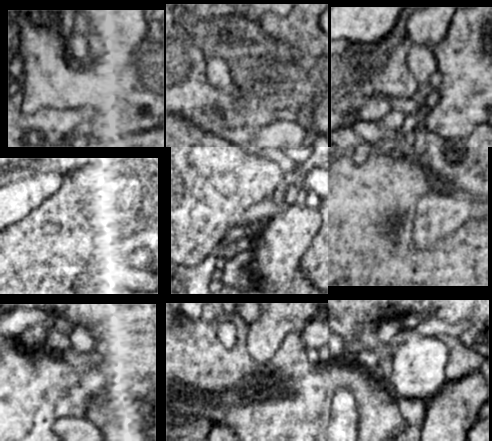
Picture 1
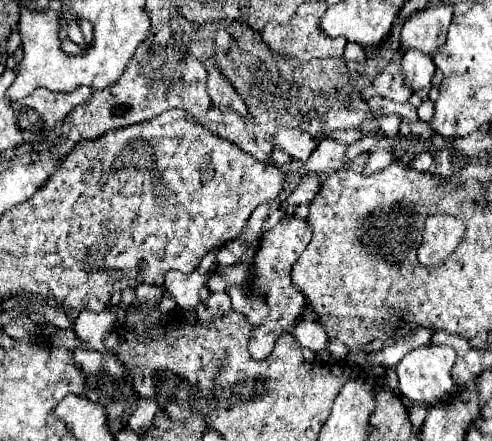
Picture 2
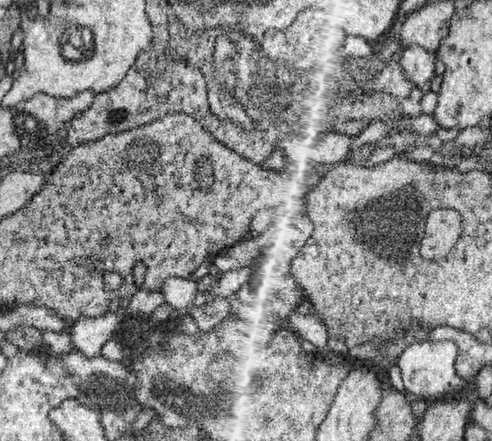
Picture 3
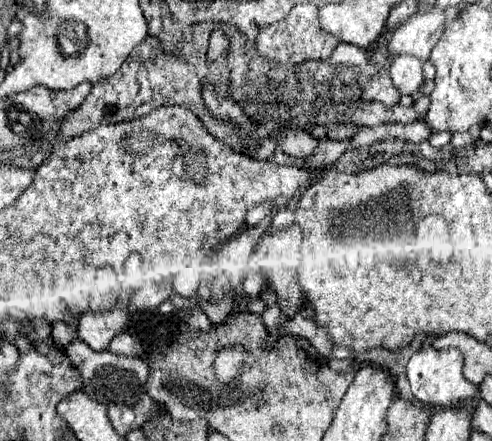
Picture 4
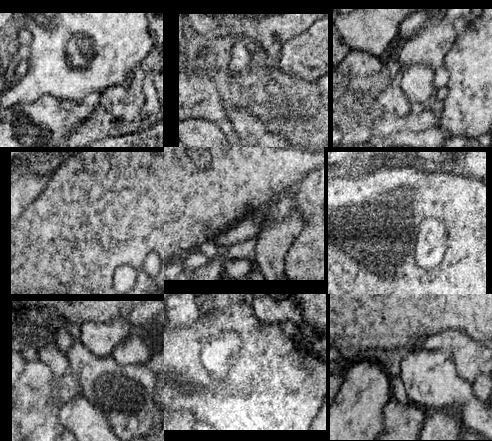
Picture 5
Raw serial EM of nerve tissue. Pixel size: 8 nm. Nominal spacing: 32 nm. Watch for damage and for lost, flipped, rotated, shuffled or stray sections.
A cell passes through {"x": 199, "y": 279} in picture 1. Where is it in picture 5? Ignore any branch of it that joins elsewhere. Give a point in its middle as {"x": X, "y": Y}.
{"x": 175, "y": 267}

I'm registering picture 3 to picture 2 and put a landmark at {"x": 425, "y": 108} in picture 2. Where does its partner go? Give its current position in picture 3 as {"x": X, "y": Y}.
{"x": 426, "y": 102}

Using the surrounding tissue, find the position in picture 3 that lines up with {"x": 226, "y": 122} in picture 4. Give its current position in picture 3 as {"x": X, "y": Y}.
{"x": 233, "y": 128}

